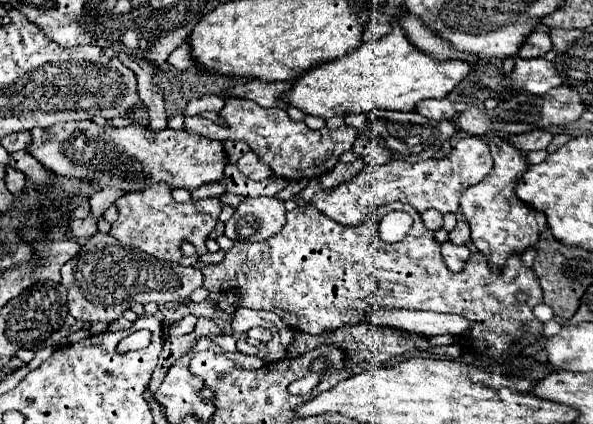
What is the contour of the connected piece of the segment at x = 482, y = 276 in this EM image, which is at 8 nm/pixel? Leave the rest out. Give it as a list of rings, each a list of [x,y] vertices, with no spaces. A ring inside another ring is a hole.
[[[389,203],[389,205],[383,205],[379,207],[363,225],[359,227],[345,227],[345,225],[339,225],[339,223],[333,223],[331,219],[327,219],[323,213],[319,213],[315,207],[307,207],[307,209],[301,209],[301,207],[295,207],[291,213],[287,213],[287,223],[285,227],[273,235],[271,239],[267,241],[261,241],[261,243],[249,243],[249,241],[237,241],[233,245],[233,249],[229,249],[225,253],[225,259],[217,265],[205,265],[203,267],[203,275],[205,275],[205,281],[203,281],[203,287],[207,287],[209,291],[229,291],[229,289],[241,289],[241,301],[239,305],[243,307],[251,307],[251,309],[267,309],[267,311],[273,311],[277,313],[281,319],[285,319],[285,323],[289,327],[293,327],[295,331],[303,331],[303,333],[309,333],[309,335],[321,335],[325,329],[337,329],[337,327],[343,327],[343,325],[355,325],[359,323],[359,317],[365,313],[365,311],[371,311],[371,307],[409,307],[409,309],[425,309],[425,311],[437,311],[437,313],[457,313],[465,319],[469,319],[469,333],[463,335],[461,339],[465,343],[459,343],[459,345],[465,345],[469,349],[465,349],[467,353],[477,353],[477,355],[487,355],[487,357],[493,357],[493,359],[499,359],[499,357],[505,357],[505,355],[519,355],[527,345],[535,343],[537,339],[543,337],[543,323],[533,315],[533,307],[543,303],[541,299],[541,285],[537,283],[537,275],[533,273],[531,267],[525,267],[521,255],[511,255],[507,259],[507,263],[503,265],[503,269],[499,271],[491,271],[491,267],[485,263],[485,255],[481,253],[475,253],[471,255],[467,261],[465,261],[465,269],[459,271],[459,273],[453,273],[445,267],[445,261],[443,261],[443,255],[441,255],[441,245],[437,243],[435,239],[435,233],[433,231],[427,231],[427,227],[421,223],[421,215],[405,205],[405,203]],[[395,209],[401,209],[401,211],[407,211],[411,217],[413,217],[413,227],[411,231],[407,233],[407,237],[395,245],[381,245],[379,239],[377,239],[377,227],[379,227],[379,219],[387,213],[387,211],[395,211]],[[519,293],[525,293],[527,295],[527,301],[517,301],[517,295]]]

